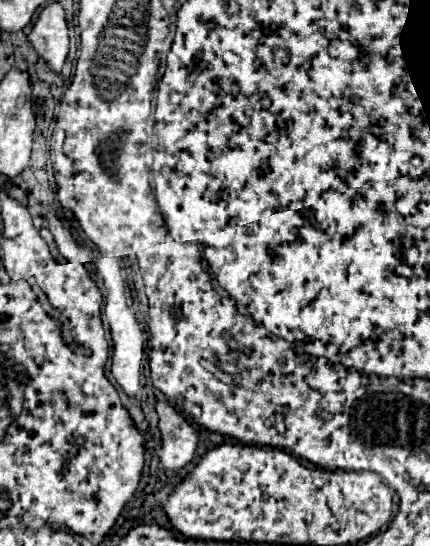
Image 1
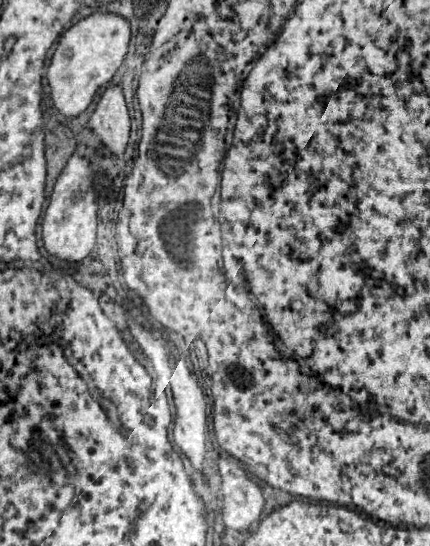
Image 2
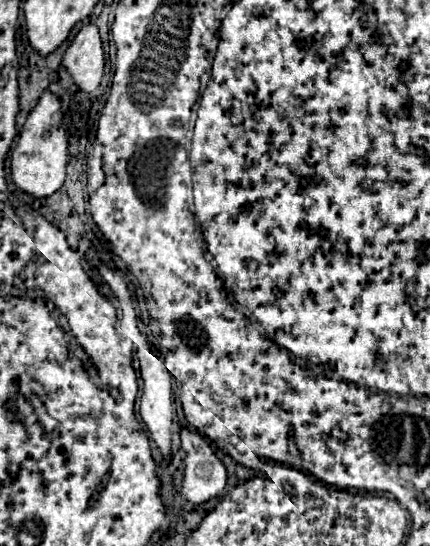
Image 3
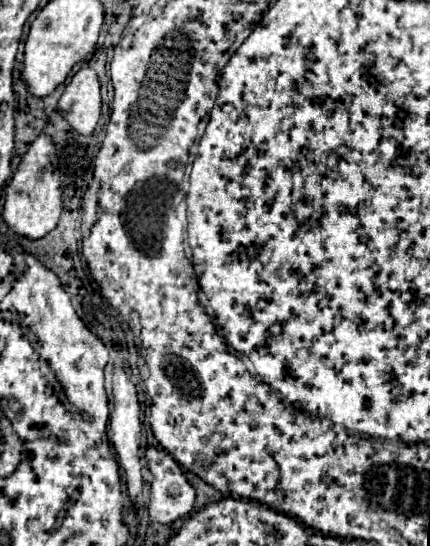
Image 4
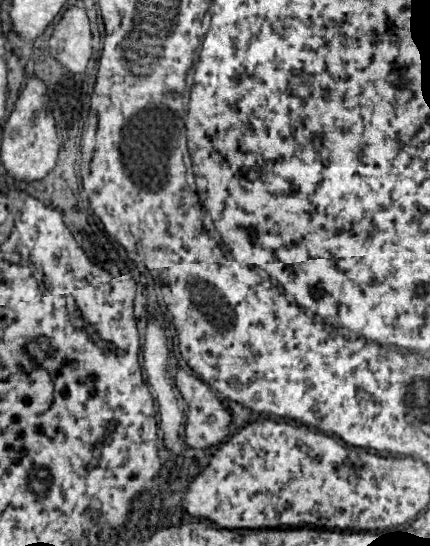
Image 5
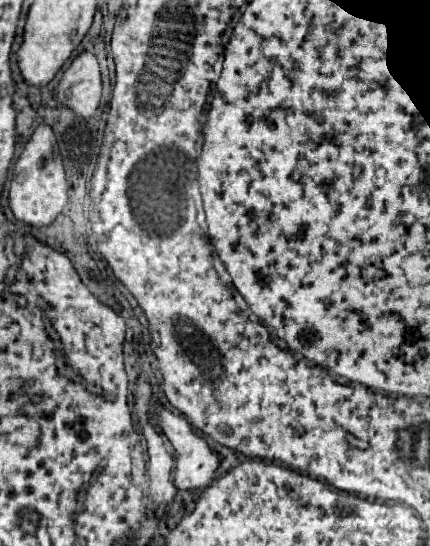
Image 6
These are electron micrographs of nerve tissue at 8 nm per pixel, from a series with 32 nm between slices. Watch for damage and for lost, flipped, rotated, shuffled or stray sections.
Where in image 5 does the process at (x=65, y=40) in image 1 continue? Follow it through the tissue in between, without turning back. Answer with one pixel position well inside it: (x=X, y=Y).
(x=70, y=44)

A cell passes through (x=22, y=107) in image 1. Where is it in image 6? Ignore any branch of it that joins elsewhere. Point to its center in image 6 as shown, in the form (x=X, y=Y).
(x=38, y=194)

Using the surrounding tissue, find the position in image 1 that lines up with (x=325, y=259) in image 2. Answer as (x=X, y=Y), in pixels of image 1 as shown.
(x=244, y=204)

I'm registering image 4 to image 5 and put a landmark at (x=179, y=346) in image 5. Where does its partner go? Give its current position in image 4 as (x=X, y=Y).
(x=147, y=417)

